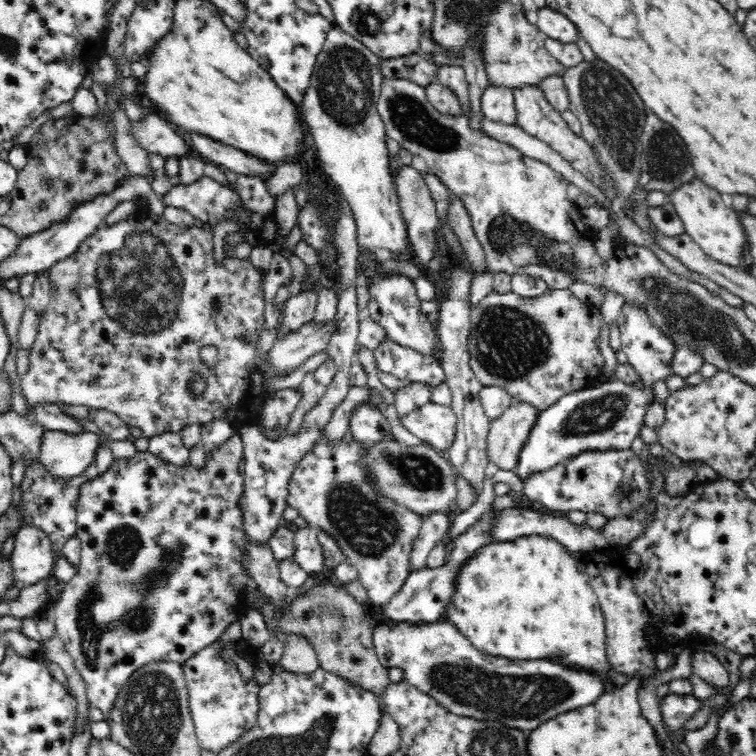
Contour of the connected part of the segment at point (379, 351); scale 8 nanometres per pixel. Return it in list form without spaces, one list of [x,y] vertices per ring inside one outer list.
[[[386,336],[375,348],[378,368],[400,380],[422,383],[435,387],[446,380],[444,369],[438,357],[427,357],[420,352],[402,346]]]

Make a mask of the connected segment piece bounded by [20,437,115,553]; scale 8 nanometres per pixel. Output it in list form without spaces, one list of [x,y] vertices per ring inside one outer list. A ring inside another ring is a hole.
[[[100,437],[100,443],[97,450],[94,464],[82,474],[76,476],[68,482],[66,489],[62,489],[56,482],[53,481],[53,476],[45,471],[44,466],[28,466],[26,468],[26,475],[22,482],[22,503],[20,510],[22,511],[23,523],[29,526],[39,527],[52,542],[52,548],[59,553],[61,548],[64,547],[70,538],[77,537],[78,522],[77,511],[78,502],[80,502],[80,494],[82,494],[82,486],[92,482],[106,474],[114,464],[114,451],[113,444],[110,439]]]

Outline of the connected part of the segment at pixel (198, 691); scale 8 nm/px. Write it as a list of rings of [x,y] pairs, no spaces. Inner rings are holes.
[[[218,638],[182,664],[195,733],[204,750],[219,755],[255,728],[262,684],[254,678],[254,670],[258,668],[254,656],[260,651],[260,647],[251,646],[244,638],[230,643]],[[248,652],[252,658],[248,657]]]

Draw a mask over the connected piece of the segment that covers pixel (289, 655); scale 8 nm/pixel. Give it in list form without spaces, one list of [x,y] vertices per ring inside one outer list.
[[[295,634],[284,637],[285,647],[279,664],[284,672],[308,676],[321,667],[317,654],[308,639]]]

